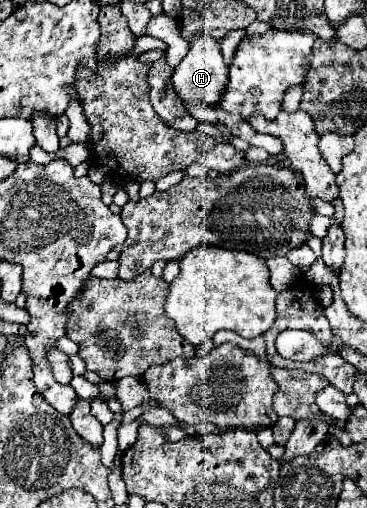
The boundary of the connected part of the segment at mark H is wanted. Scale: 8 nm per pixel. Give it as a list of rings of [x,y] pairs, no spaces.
[[[200,36],[190,42],[190,52],[186,58],[176,66],[174,76],[172,76],[174,88],[182,102],[186,106],[202,106],[202,108],[216,108],[222,98],[222,88],[226,88],[228,82],[228,68],[222,60],[220,46],[214,38],[210,36]]]

